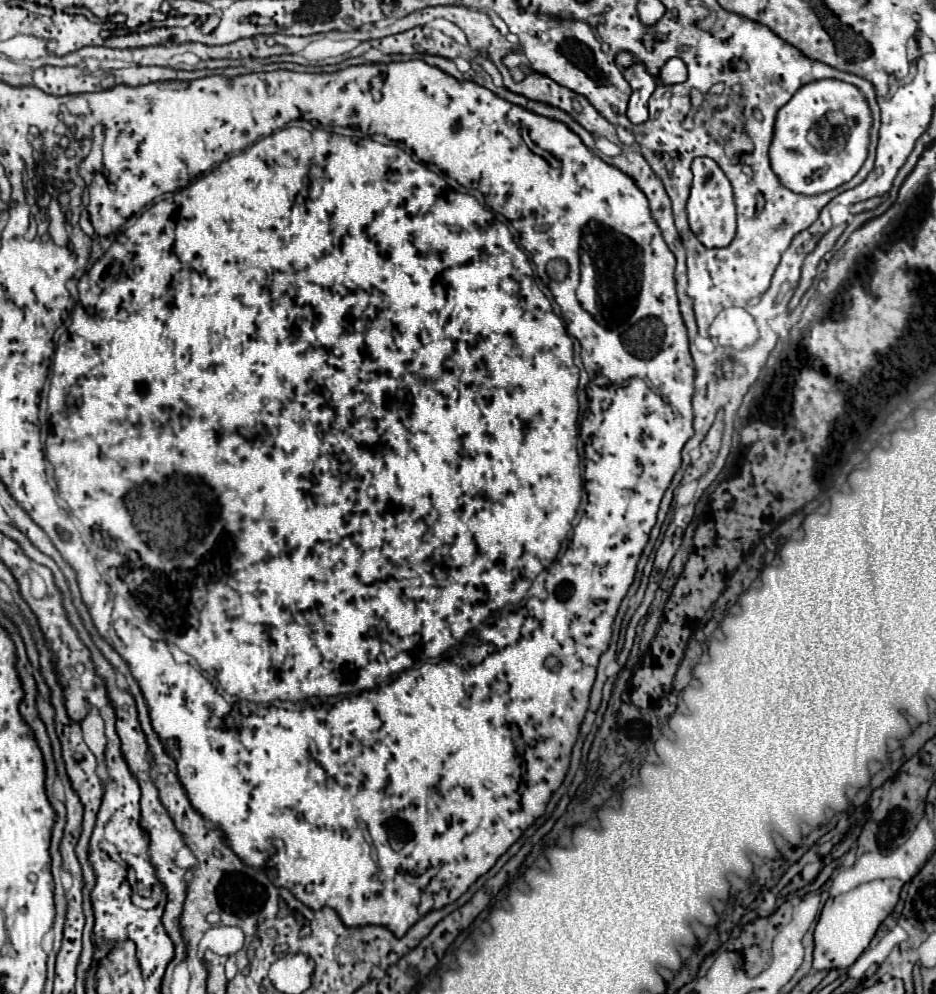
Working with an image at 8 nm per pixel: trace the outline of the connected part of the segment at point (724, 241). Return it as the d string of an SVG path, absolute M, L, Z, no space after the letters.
M695 158L691 162L691 172L693 172L693 182L687 200L689 228L697 236L697 240L707 248L723 248L733 240L735 226L737 226L731 183L723 174L723 170L717 166L717 162L711 158Z

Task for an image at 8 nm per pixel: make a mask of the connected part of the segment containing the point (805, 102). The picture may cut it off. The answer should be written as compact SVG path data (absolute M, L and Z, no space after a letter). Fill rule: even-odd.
M817 80L813 84L805 84L777 112L775 132L769 148L771 168L777 174L779 182L797 194L821 194L833 190L843 182L849 182L865 162L869 146L869 128L871 128L871 112L863 94L857 88L841 80Z

